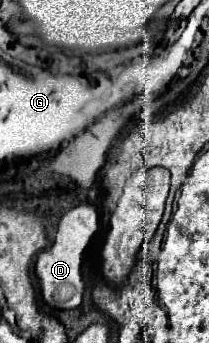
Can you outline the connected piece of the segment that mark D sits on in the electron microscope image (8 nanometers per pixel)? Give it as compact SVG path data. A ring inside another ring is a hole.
M77 205L61 217L53 245L43 249L35 263L35 273L37 273L39 285L41 285L41 297L49 307L75 309L81 305L83 291L85 291L85 281L81 275L83 273L81 271L83 251L87 249L87 245L89 245L91 237L97 233L97 229L99 229L97 209L91 205Z

